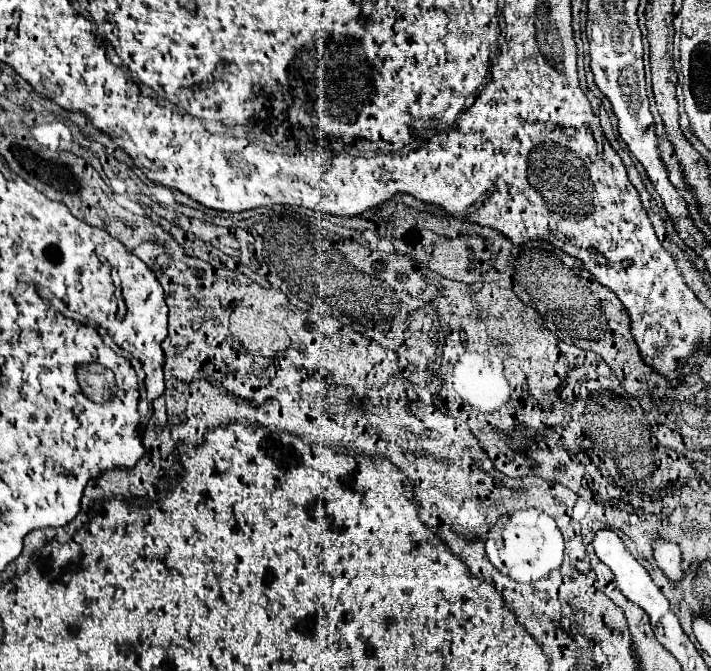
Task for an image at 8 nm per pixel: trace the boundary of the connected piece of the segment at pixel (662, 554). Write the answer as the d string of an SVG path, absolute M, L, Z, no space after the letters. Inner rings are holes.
M654 539L652 557L658 563L658 567L662 569L662 573L666 575L666 579L670 579L672 583L680 583L684 579L686 573L682 571L682 551L678 545L674 545L672 541Z

